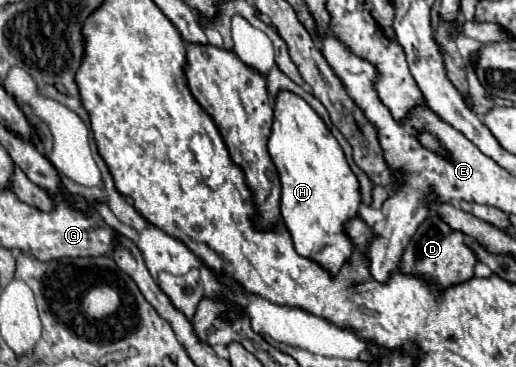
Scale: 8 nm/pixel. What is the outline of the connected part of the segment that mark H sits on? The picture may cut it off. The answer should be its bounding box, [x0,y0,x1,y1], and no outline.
[268,91,360,273]

